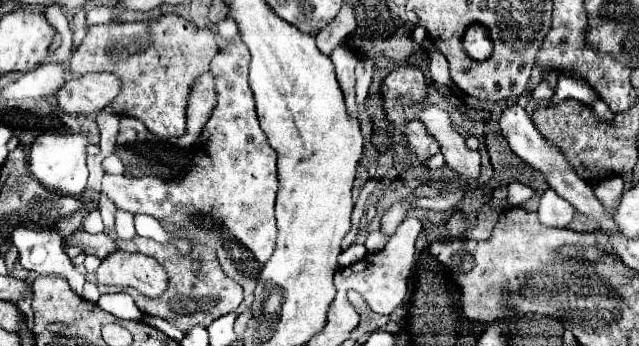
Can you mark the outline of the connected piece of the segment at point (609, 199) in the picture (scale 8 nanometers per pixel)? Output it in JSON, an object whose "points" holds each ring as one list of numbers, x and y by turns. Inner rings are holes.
{"points":[[613,176,595,186,595,196,609,208,615,208,615,202,619,202,621,194,623,194,623,180,619,176]]}

